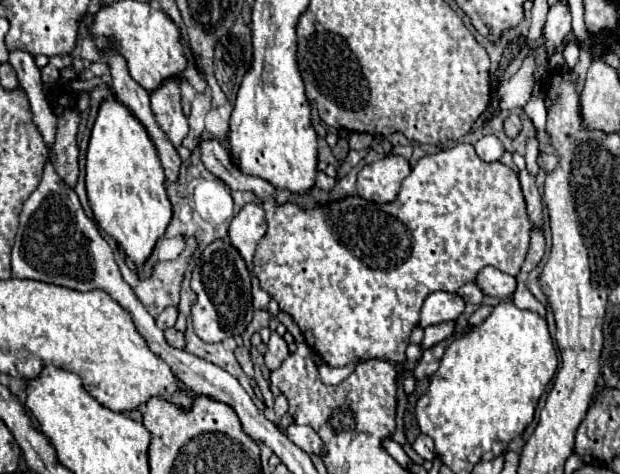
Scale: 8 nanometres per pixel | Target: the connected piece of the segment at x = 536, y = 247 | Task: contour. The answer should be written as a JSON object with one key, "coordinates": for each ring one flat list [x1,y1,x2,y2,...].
{"coordinates":[[533,226,531,230,531,246,529,246,529,252,527,252,527,258,523,262,523,268,521,268,521,274,527,274,533,266,539,264,539,260,543,258,545,254,545,238,543,238,543,230]]}

